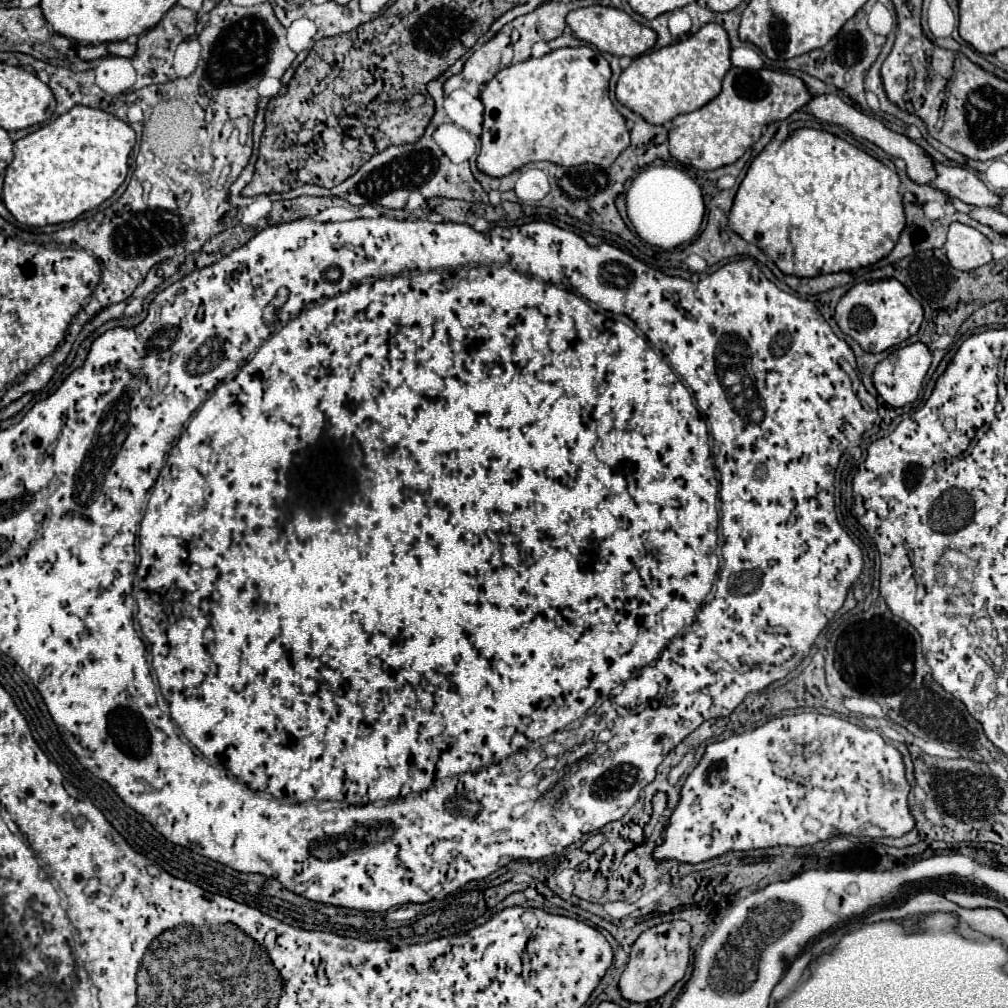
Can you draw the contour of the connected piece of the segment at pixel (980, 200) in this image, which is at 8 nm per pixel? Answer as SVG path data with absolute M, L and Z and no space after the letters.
M937 164L937 178L933 184L941 192L949 192L951 196L971 204L971 206L987 206L995 208L1001 202L1001 196L991 192L973 170L961 166L945 166Z

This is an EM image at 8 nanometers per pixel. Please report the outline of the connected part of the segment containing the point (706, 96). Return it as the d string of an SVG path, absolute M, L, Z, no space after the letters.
M709 22L699 32L689 34L683 40L635 58L629 68L621 72L615 96L625 108L633 110L647 122L655 126L667 124L679 114L699 110L721 92L721 80L731 68L729 54L731 46L727 32L723 26Z

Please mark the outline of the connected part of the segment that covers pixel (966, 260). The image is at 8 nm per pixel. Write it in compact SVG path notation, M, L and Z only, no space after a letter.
M961 222L949 226L945 250L951 266L957 270L975 270L991 260L991 242L979 230Z

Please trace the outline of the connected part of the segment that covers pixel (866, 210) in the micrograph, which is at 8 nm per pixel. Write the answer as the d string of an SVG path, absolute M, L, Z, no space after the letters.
M799 128L783 142L771 140L751 162L735 194L729 226L743 240L761 248L783 274L821 276L851 272L885 258L897 244L905 226L899 176L883 162L825 130Z

